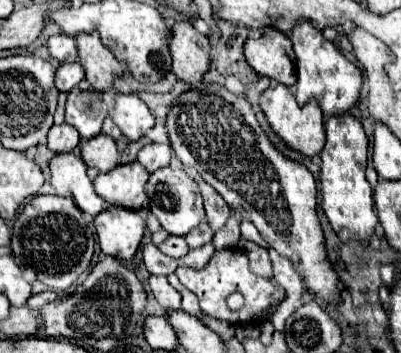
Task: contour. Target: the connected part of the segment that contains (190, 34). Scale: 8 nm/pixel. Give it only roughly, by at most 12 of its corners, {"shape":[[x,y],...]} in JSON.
{"shape":[[189,21],[173,25],[169,49],[181,81],[203,81],[211,45]]}

